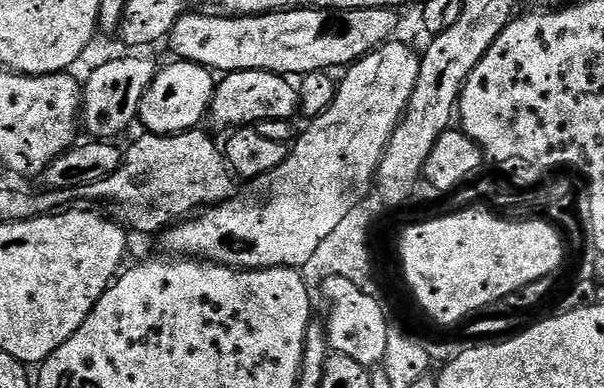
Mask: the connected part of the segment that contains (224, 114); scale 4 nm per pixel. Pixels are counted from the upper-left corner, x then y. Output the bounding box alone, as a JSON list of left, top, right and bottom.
[209,70,299,128]

